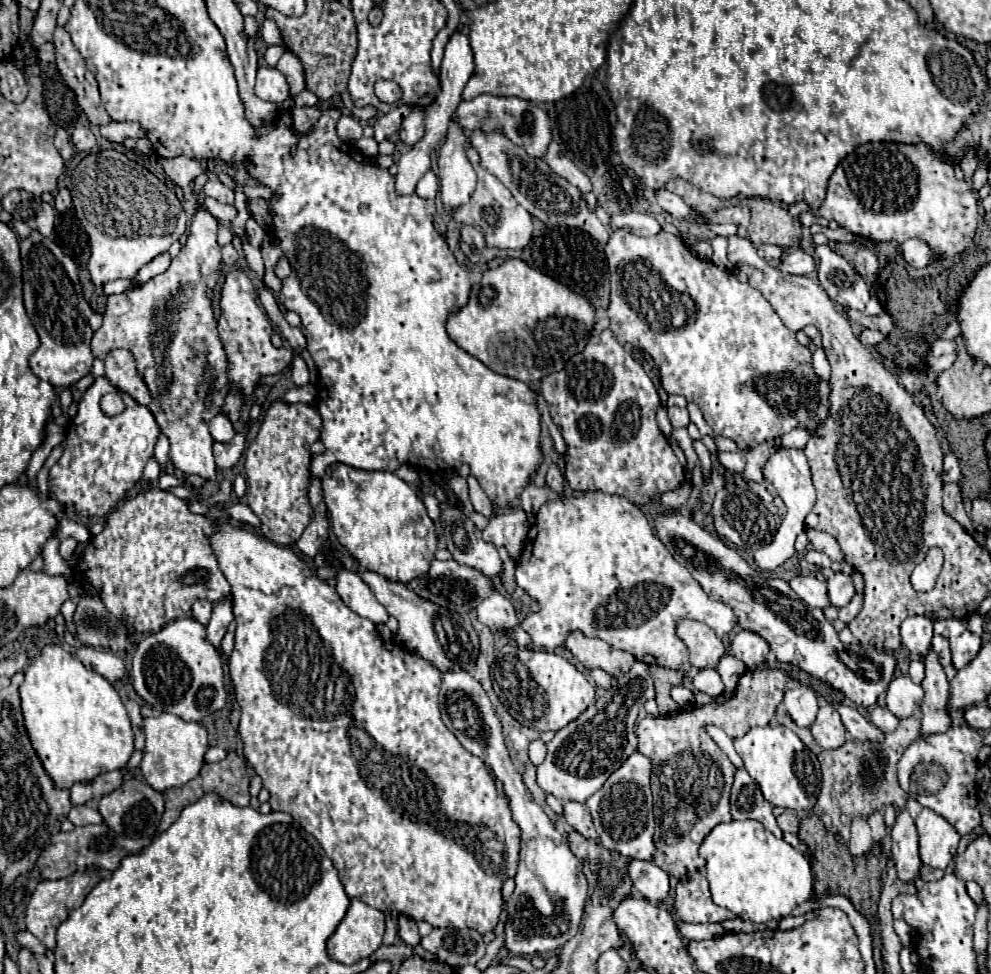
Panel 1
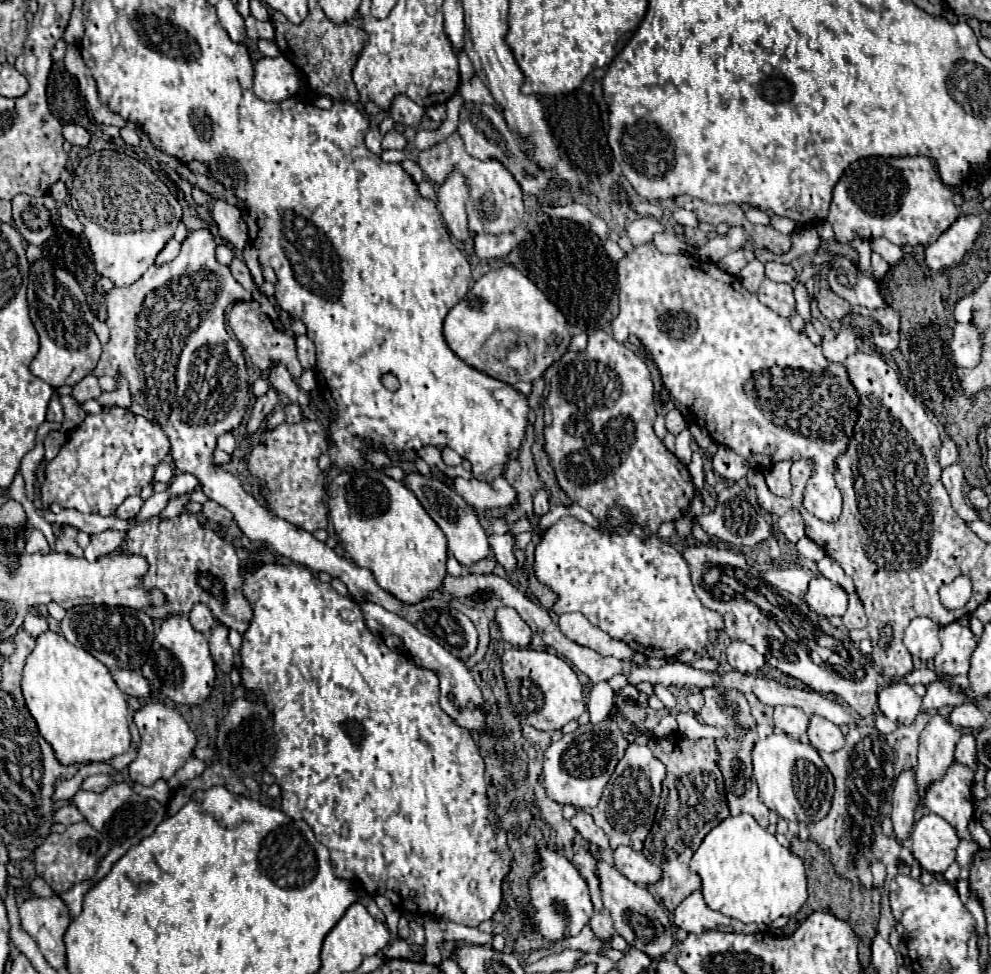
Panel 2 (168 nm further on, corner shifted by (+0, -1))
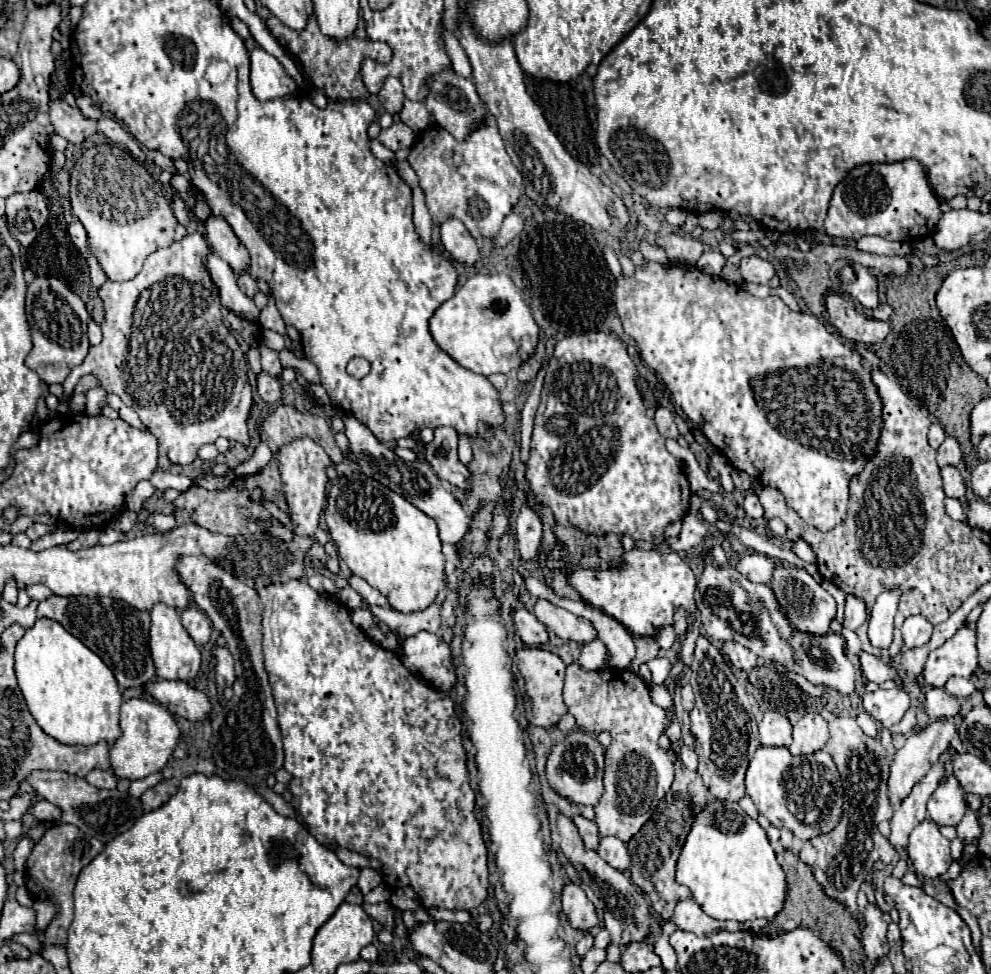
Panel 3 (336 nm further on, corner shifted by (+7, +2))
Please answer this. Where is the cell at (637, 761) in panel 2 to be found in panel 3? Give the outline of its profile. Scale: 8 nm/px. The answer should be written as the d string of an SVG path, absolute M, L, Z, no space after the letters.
M578 664L566 666L566 684L564 684L564 702L568 706L568 712L576 718L576 724L584 730L590 728L602 728L612 734L612 744L606 752L606 768L604 768L604 794L594 806L596 824L600 830L600 836L616 836L622 842L628 842L652 816L656 804L666 794L668 786L674 780L674 764L670 756L660 750L656 744L658 736L664 732L664 724L650 716L666 716L666 710L652 704L648 696L648 686L640 680L640 676L632 674L630 670L596 670L596 672L584 672L578 668Z

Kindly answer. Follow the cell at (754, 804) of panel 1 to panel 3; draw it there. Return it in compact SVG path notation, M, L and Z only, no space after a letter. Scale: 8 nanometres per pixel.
M704 638L696 640L694 662L690 666L690 686L696 696L694 710L690 712L692 734L696 738L698 772L716 800L738 802L746 796L744 776L748 768L748 740L754 724L754 708L750 692L736 680L722 654Z

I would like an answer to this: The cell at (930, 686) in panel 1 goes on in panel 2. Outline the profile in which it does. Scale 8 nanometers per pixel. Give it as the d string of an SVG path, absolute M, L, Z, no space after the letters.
M933 713L919 739L919 763L915 769L919 805L923 805L923 797L929 785L945 777L949 765L953 763L953 751L959 737L961 731L957 727L953 727L943 715Z

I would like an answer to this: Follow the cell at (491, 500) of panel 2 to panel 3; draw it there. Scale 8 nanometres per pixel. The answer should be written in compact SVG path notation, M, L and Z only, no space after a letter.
M436 428L432 444L426 446L426 460L430 462L440 480L448 480L458 490L468 492L472 472L458 460L456 446L458 434L454 428Z

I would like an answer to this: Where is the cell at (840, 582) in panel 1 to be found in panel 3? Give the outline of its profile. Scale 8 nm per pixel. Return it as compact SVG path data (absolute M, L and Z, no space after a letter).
M776 568L774 580L770 582L782 610L788 612L792 624L810 634L826 634L830 622L836 618L836 602L834 598L804 570L804 568Z

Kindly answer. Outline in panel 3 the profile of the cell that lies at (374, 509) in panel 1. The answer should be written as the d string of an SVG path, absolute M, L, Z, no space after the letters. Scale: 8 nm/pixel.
M352 472L348 476L340 476L332 482L328 492L328 506L324 510L326 524L330 528L330 536L338 546L338 556L348 564L352 574L364 578L372 588L380 590L390 602L390 606L402 614L424 610L436 594L440 592L440 584L444 586L444 554L438 538L436 522L426 516L422 510L412 506L400 494L390 488L378 484L378 480L370 476L362 476L362 472Z

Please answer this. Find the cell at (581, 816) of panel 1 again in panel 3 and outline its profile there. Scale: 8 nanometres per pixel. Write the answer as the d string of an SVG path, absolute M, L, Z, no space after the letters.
M580 814L572 816L572 820L574 820L576 828L580 830L580 836L582 836L586 848L596 850L598 844L600 844L600 836L598 836L598 826L596 826L596 822L592 822L592 820L588 820L588 818L580 816Z

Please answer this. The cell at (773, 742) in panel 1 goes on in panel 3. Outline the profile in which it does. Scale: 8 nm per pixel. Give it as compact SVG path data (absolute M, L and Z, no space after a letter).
M758 746L746 772L746 792L752 798L752 802L760 808L760 814L764 814L772 826L784 826L792 830L800 840L810 840L818 834L830 832L838 824L842 814L842 782L832 758L822 750L808 756L794 756L788 752L788 748Z

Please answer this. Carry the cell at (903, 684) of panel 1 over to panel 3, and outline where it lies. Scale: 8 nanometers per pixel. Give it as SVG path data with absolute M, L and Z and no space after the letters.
M892 688L892 690L876 690L866 692L862 698L864 710L878 720L882 726L890 728L898 724L904 716L904 712L910 708L910 698L904 690Z

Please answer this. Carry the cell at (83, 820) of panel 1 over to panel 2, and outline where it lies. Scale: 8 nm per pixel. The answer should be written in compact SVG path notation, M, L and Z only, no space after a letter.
M63 805L55 811L53 815L55 823L63 823L63 825L71 825L71 823L79 823L81 821L81 813L73 807L73 805Z

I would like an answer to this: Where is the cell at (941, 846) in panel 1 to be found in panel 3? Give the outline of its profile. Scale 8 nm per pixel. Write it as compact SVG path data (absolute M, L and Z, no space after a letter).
M930 818L914 828L906 850L914 864L914 870L924 878L938 878L952 862L950 840L940 834L940 828Z

